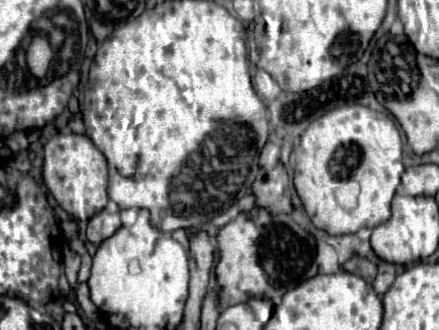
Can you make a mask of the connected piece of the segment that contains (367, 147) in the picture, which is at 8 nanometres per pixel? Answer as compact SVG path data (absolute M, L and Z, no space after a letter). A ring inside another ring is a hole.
M343 105L333 107L333 111L327 111L321 119L313 119L313 123L303 131L295 165L295 189L315 227L329 235L345 235L357 233L361 227L373 229L391 217L391 199L401 183L403 171L401 135L395 121L387 113L373 111L365 105ZM345 143L355 143L363 151L363 181L359 181L361 191L357 207L351 211L335 199L335 177L329 171L335 149Z

